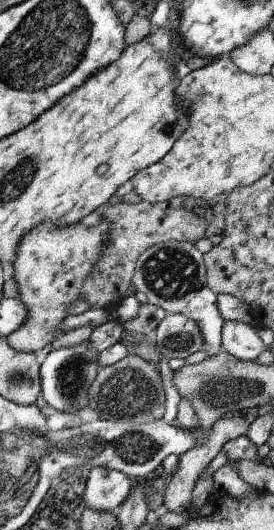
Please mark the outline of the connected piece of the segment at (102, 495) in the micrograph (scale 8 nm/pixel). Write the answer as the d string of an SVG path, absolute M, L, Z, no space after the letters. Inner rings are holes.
M106 467L91 468L85 480L84 490L82 493L85 508L93 511L115 512L116 507L128 496L130 480L122 472L112 470Z

